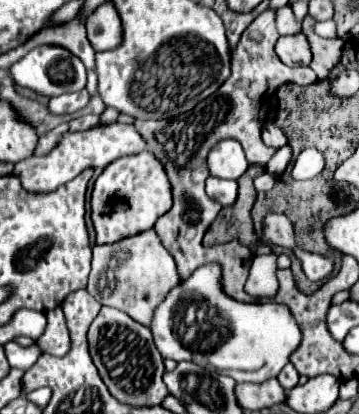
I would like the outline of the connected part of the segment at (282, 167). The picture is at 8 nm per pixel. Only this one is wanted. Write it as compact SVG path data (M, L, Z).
M284 145L276 151L276 155L270 159L270 165L268 165L268 173L270 175L282 175L290 163L290 157L292 157L292 149L290 145Z

